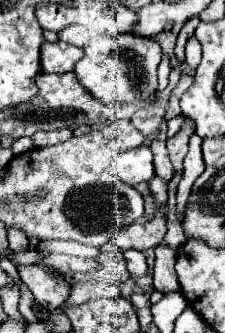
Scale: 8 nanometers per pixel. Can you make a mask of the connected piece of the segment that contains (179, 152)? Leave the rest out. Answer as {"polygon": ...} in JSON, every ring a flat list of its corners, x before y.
{"polygon":[[185,122,185,126,171,138,167,138,167,150,169,150,169,158,173,162,173,168,179,172,183,168,183,158,187,154,187,144,189,144,189,138,191,134,195,132,195,122]]}

